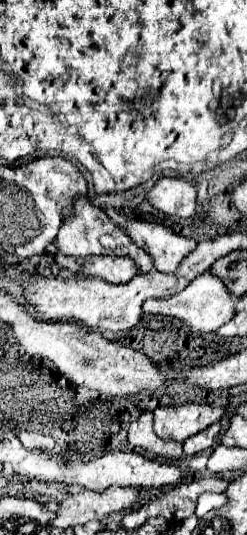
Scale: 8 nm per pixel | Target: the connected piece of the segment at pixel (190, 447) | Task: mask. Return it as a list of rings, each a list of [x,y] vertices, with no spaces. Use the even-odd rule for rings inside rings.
[[[215,423],[215,425],[211,425],[211,429],[203,429],[203,433],[197,433],[195,437],[187,437],[187,441],[183,441],[185,455],[191,457],[191,455],[197,455],[197,453],[213,447],[219,429],[221,429],[221,425]]]

